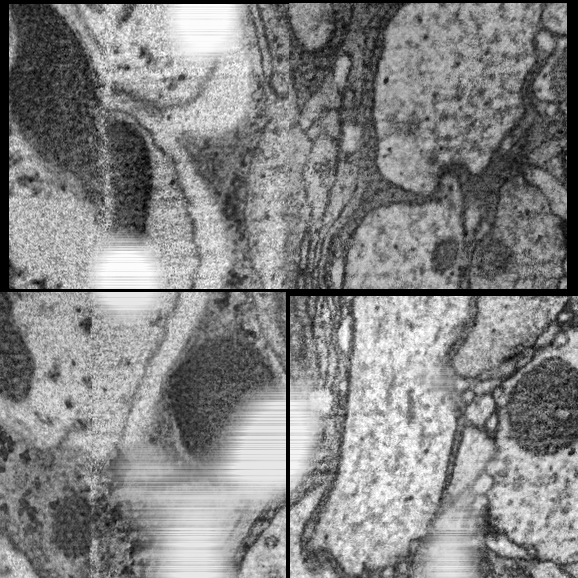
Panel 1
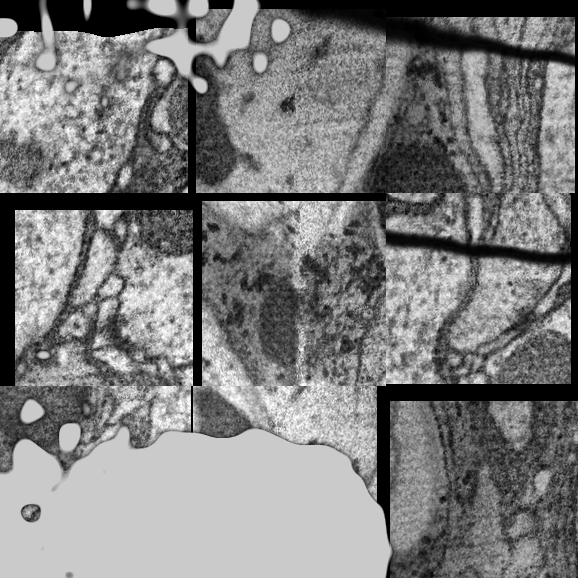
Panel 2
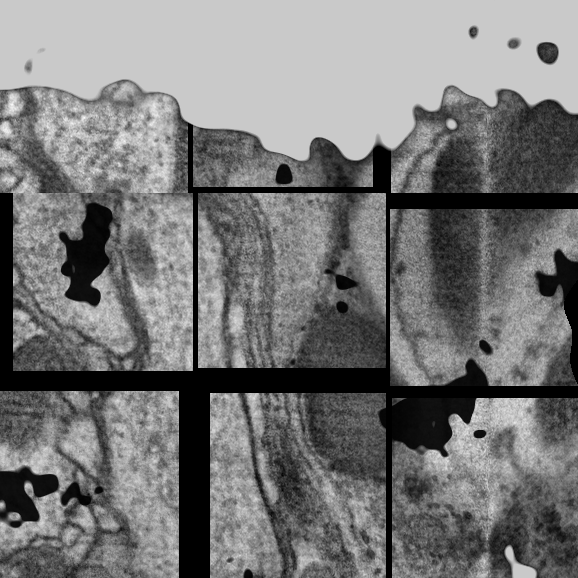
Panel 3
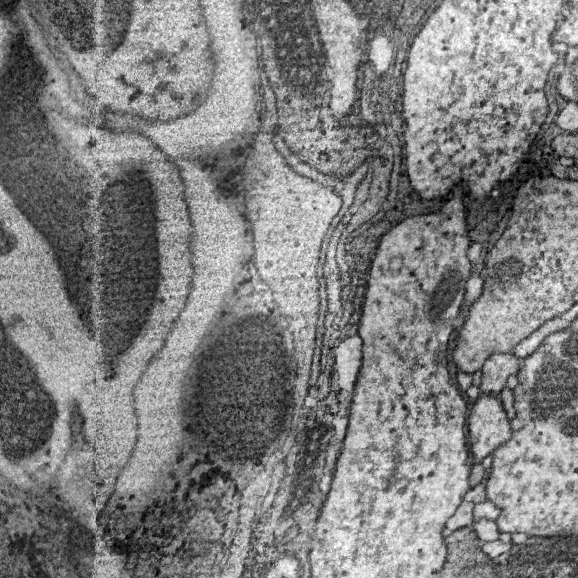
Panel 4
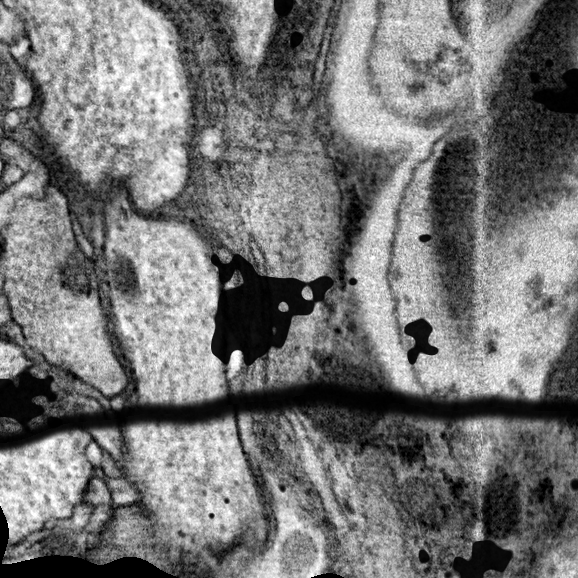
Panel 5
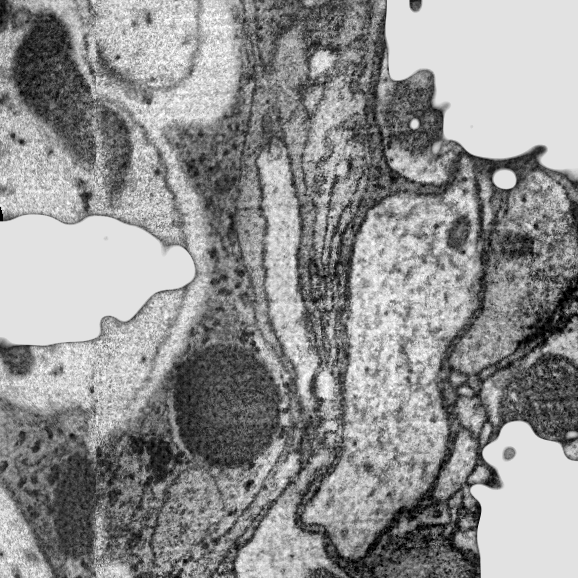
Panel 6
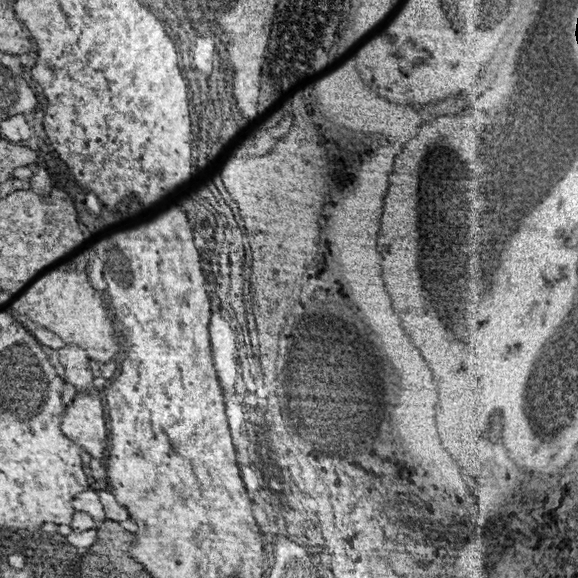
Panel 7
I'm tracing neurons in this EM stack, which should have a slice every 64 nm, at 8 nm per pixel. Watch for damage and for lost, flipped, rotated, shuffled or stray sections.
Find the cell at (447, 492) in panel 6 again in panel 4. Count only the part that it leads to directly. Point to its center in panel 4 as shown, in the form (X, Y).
(489, 426)

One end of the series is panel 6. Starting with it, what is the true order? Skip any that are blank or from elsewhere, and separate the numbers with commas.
6, 2, 1, 5, 3, 7, 4

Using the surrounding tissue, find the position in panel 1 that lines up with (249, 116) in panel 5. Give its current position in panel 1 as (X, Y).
(318, 108)

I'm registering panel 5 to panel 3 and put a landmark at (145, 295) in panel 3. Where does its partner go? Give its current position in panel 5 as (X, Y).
(133, 330)

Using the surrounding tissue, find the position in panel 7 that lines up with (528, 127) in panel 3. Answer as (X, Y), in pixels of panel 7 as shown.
(517, 114)

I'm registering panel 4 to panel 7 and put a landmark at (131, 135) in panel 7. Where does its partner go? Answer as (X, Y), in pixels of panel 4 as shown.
(457, 120)

